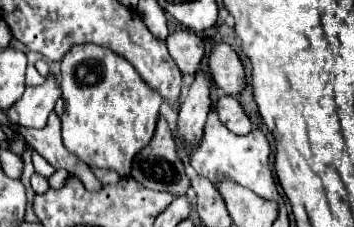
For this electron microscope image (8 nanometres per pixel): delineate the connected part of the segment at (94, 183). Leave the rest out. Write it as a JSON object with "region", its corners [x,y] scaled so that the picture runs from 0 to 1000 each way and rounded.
{"region":[[[150,489],[138,507],[133,551],[119,568],[59,568],[76,630],[155,744],[184,744],[201,780],[218,780],[246,841],[285,841],[285,797],[263,771],[263,753],[229,718],[212,683],[184,665],[172,630],[172,533]]]}

